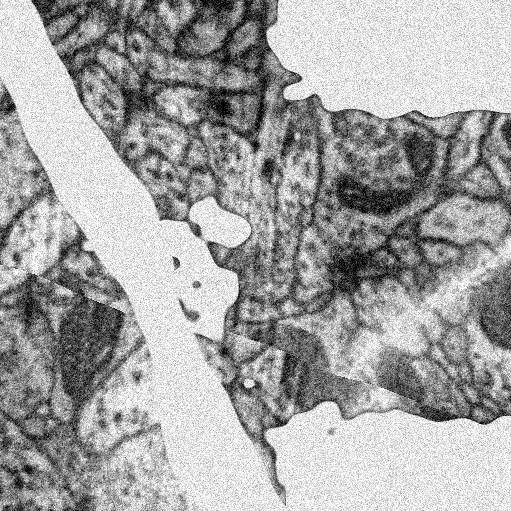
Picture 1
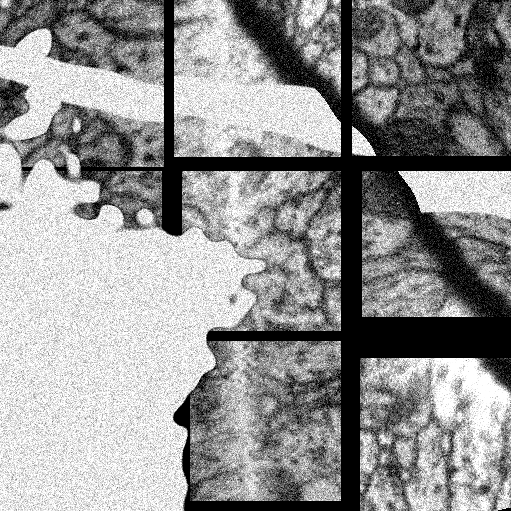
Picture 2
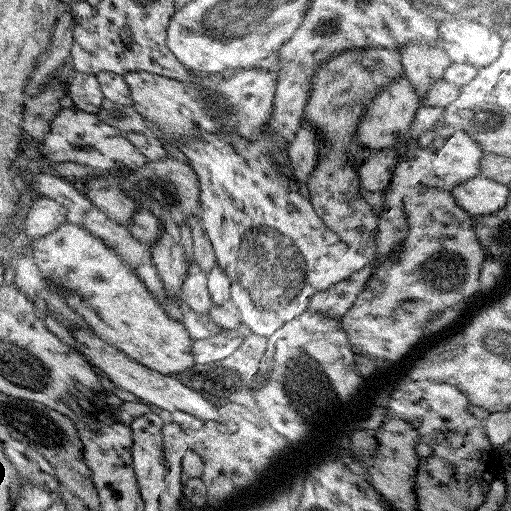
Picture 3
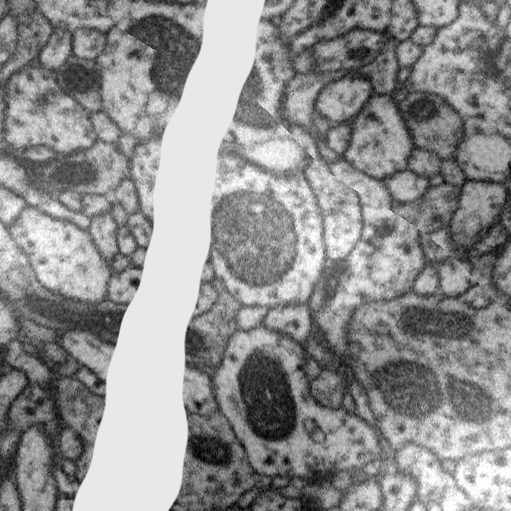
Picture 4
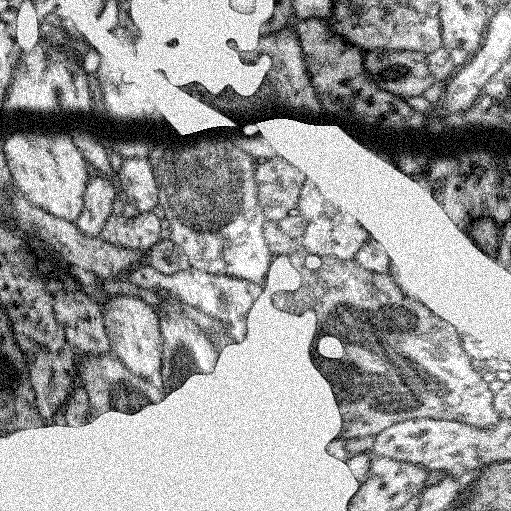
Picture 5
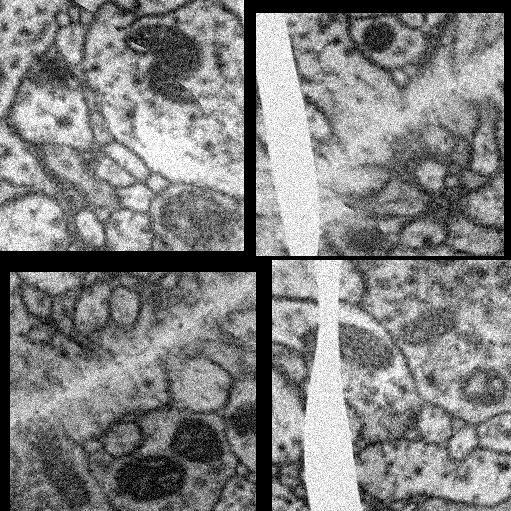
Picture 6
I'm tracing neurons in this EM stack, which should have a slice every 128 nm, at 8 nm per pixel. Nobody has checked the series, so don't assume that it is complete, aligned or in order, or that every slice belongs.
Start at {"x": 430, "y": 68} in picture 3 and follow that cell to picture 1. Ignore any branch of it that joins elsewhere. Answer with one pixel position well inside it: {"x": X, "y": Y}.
{"x": 479, "y": 180}

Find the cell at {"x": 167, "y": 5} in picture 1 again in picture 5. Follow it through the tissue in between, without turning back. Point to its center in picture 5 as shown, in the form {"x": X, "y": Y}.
{"x": 53, "y": 98}

